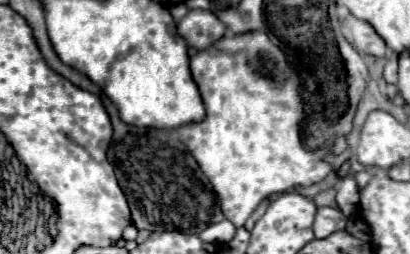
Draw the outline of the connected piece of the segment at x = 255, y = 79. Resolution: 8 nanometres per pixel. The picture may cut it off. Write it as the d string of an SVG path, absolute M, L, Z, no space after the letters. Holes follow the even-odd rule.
M253 32L251 38L249 36L235 36L235 40L223 38L211 48L191 56L189 66L191 76L199 86L205 104L205 118L189 126L179 126L175 134L177 138L181 138L181 142L185 142L185 146L197 160L199 168L209 178L219 198L221 212L227 220L231 220L235 226L243 226L263 198L287 192L301 184L311 186L315 182L321 182L329 174L331 166L319 160L315 152L309 152L301 146L299 122L303 118L303 104L301 104L301 92L297 90L299 80L297 74L289 70L285 54L271 44L265 32ZM251 92L253 92L253 112L247 108Z

